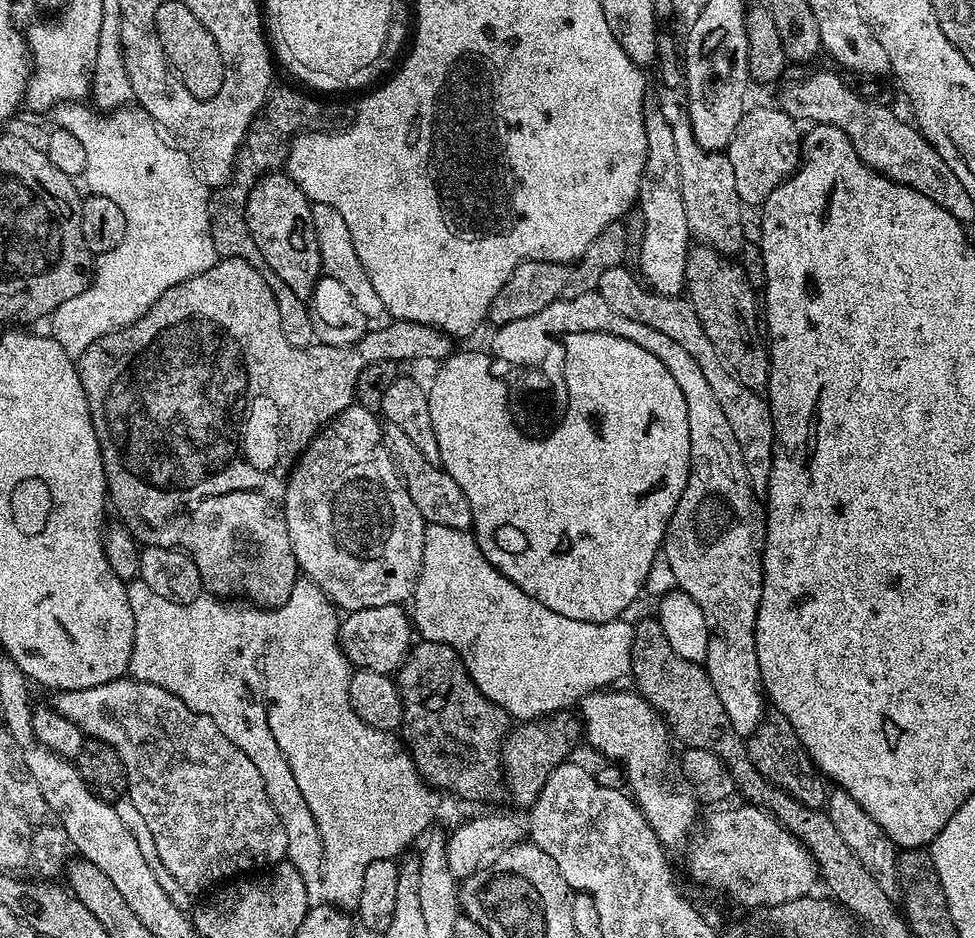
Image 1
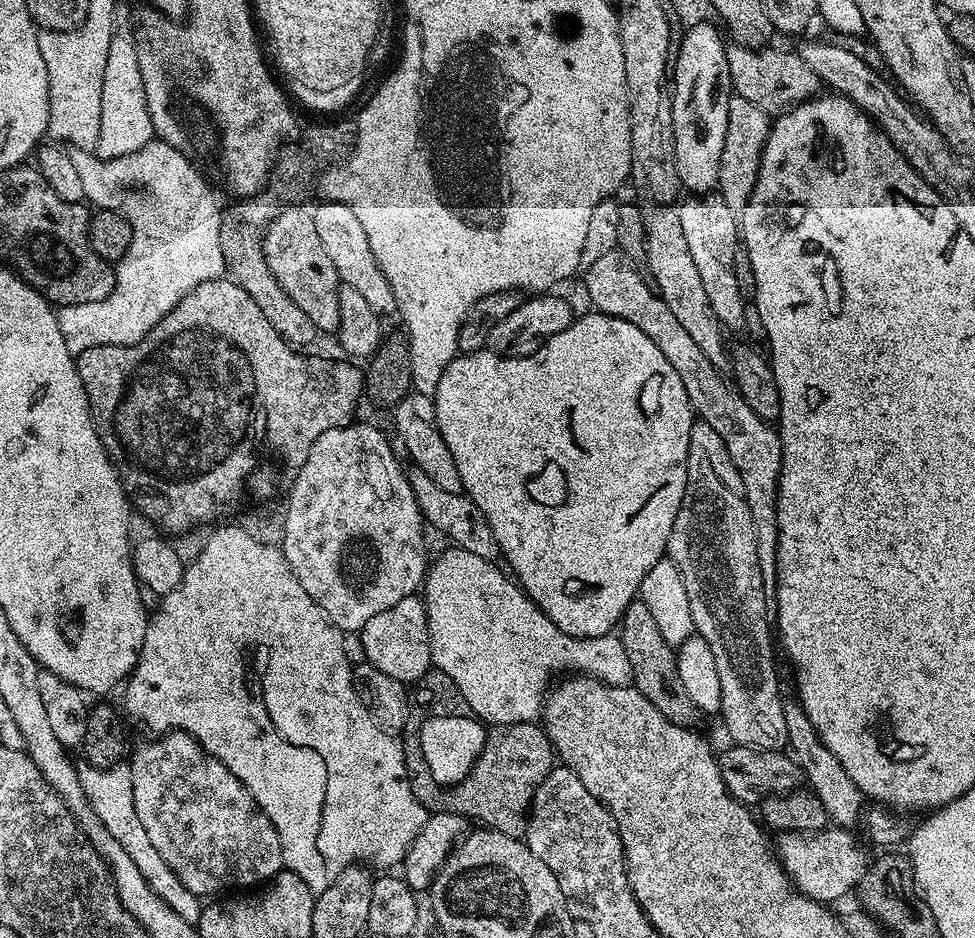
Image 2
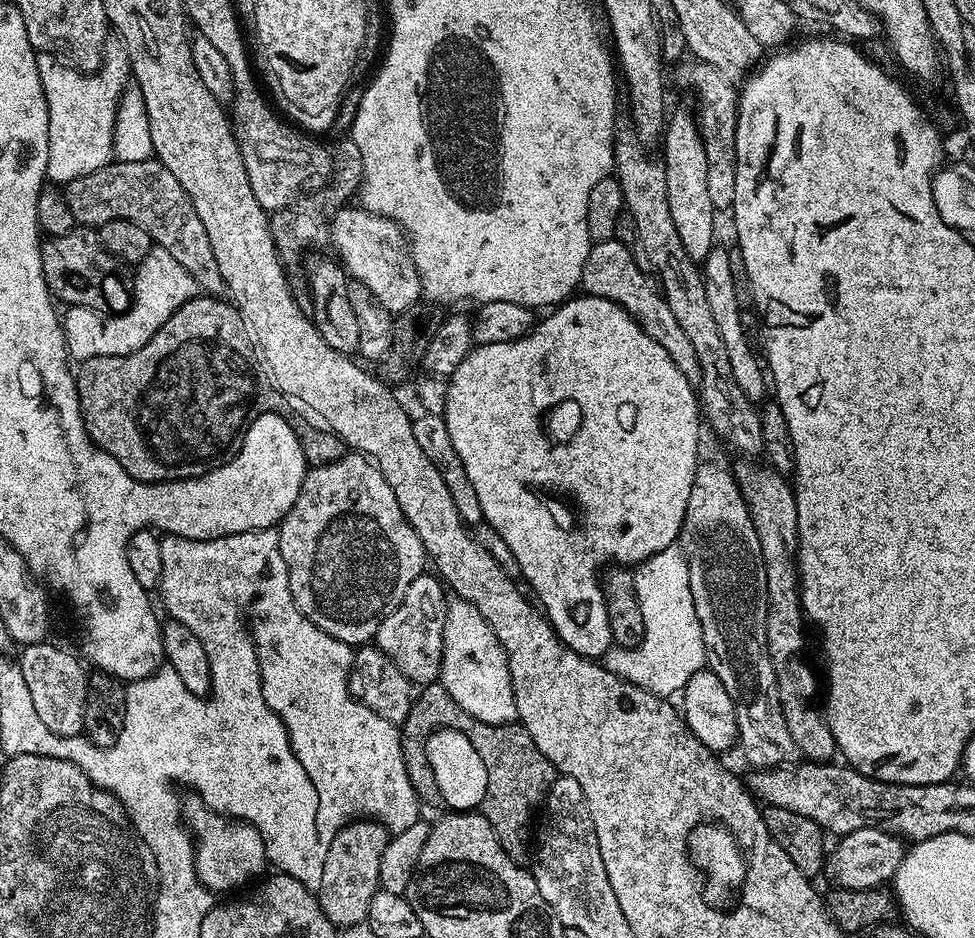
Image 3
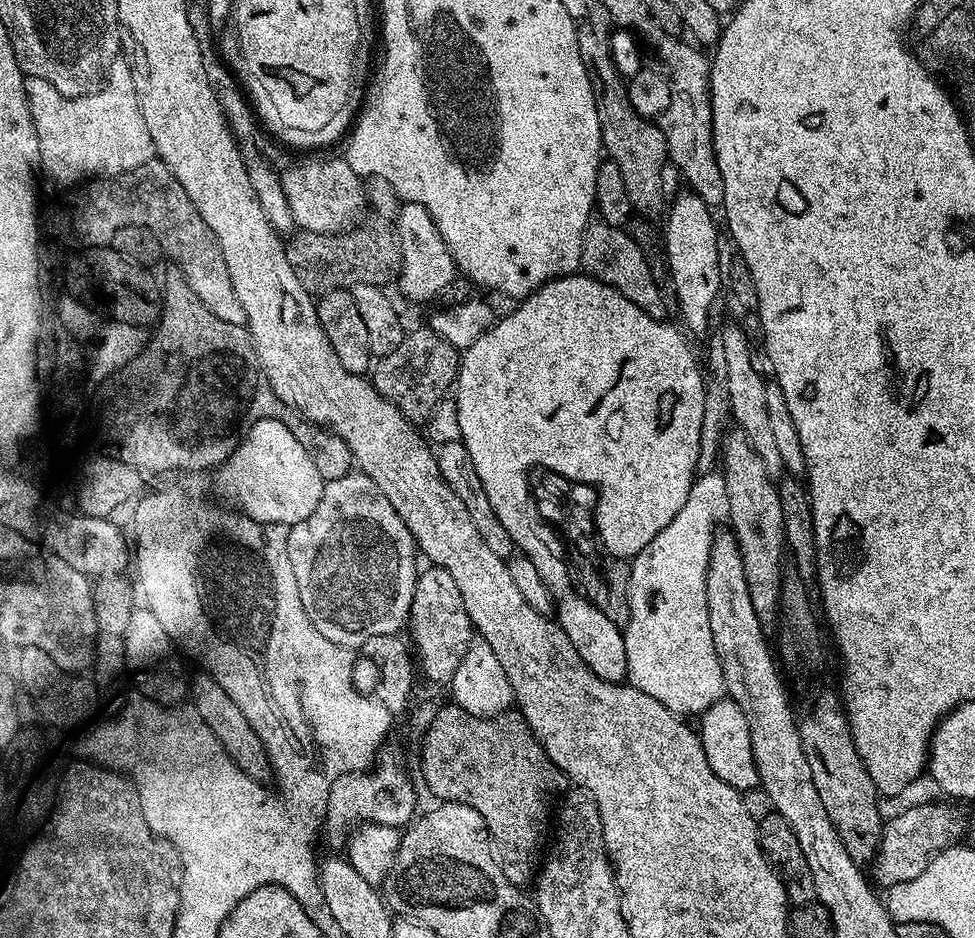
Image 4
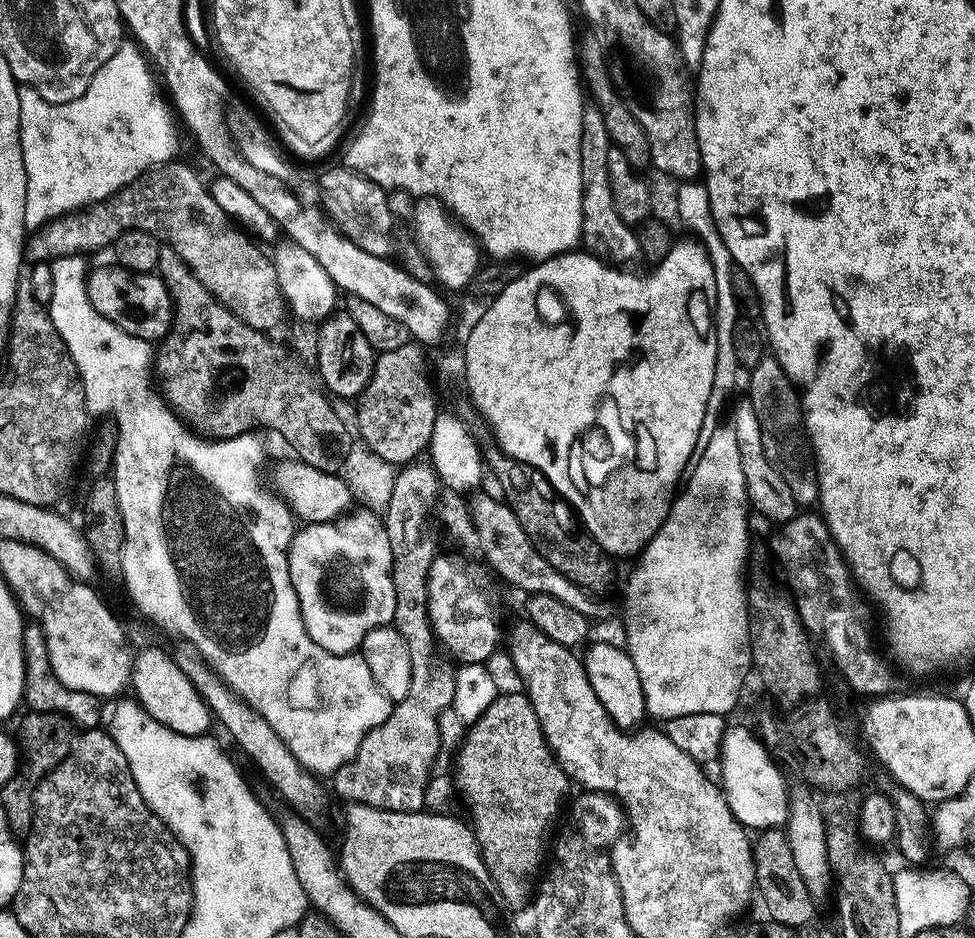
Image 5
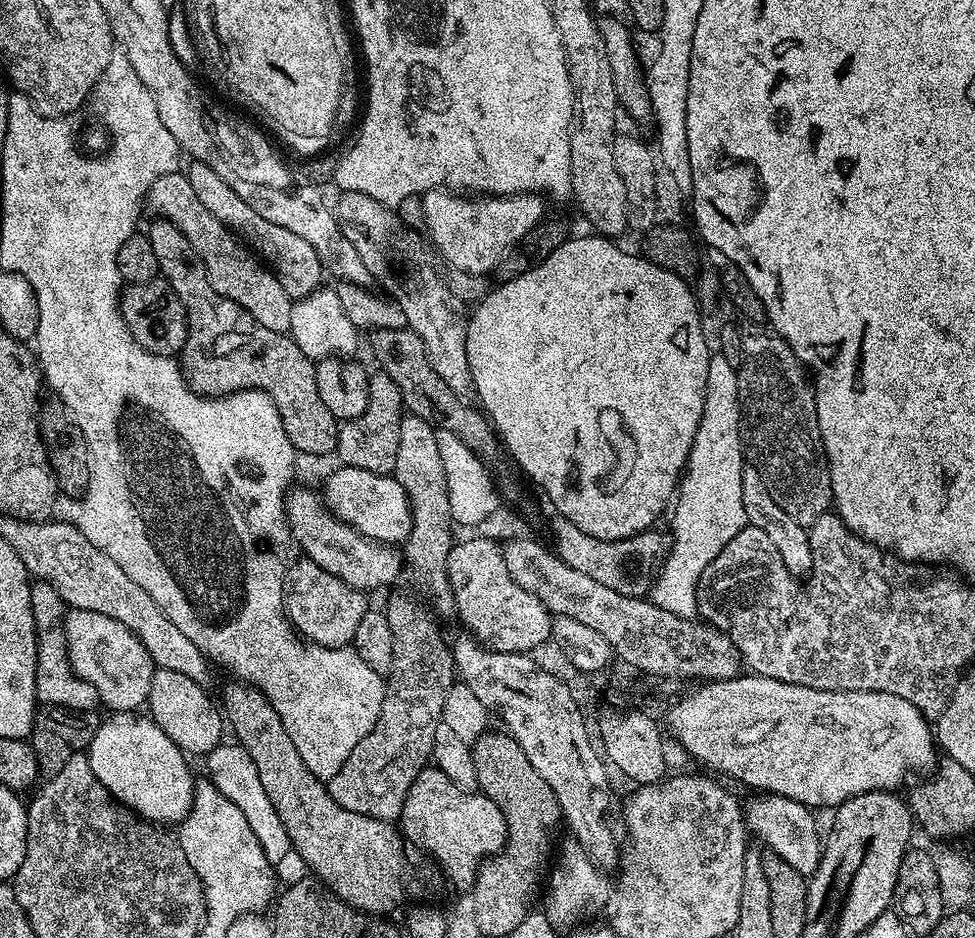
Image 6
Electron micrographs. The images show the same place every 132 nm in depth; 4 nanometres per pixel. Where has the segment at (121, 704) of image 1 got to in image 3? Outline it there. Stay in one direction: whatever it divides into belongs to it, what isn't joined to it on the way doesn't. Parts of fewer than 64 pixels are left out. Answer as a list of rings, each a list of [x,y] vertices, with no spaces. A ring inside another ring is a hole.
[[[199,798],[191,799],[183,801],[182,816],[194,837],[196,876],[204,883],[204,887],[213,894],[219,894],[219,892],[228,892],[231,888],[243,889],[257,878],[263,877],[264,868],[267,869],[269,863],[260,831],[252,824],[213,812]]]

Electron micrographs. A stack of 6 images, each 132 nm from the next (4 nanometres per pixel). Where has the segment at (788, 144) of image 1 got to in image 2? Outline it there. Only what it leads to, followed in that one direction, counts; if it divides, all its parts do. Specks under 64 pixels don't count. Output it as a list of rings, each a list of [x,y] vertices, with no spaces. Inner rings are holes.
[[[731,95],[728,98],[728,121],[725,124],[725,141],[722,142],[722,162],[718,170],[718,194],[734,213],[743,212],[748,204],[748,196],[756,185],[756,175],[760,169],[760,159],[770,127],[769,113],[763,112],[754,102]]]

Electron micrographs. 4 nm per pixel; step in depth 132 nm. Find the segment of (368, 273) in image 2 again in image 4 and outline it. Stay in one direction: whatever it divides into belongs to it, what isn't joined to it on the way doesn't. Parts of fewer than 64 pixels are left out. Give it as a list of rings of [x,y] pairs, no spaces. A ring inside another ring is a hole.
[[[401,203],[394,227],[400,241],[400,274],[398,285],[404,296],[412,300],[431,301],[457,279],[458,269],[434,218],[421,204]]]

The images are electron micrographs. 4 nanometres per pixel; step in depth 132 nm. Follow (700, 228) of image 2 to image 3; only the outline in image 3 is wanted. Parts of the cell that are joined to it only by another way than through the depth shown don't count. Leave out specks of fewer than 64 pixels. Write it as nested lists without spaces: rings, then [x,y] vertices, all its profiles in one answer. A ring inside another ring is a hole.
[[[720,246],[713,247],[711,254],[702,261],[702,275],[706,286],[706,298],[710,301],[714,322],[718,325],[718,334],[722,334],[722,342],[726,342],[726,354],[730,357],[730,366],[734,373],[734,382],[738,382],[742,394],[753,402],[765,399],[764,391],[769,391],[770,384],[766,379],[765,369],[762,367],[761,357],[752,349],[748,341],[748,332],[744,329],[745,313],[740,311],[735,294],[736,279],[731,274],[734,260],[728,257],[728,252]],[[757,356],[757,357],[756,357]],[[761,368],[761,369],[760,369]],[[765,380],[765,381],[764,381]]]

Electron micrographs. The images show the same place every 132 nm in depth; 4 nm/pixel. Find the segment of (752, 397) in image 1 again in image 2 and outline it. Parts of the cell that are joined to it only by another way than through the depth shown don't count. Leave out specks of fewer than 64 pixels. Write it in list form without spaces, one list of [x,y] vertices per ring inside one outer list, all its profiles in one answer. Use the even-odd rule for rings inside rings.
[[[619,250],[602,254],[602,258],[598,258],[598,262],[587,265],[585,272],[588,273],[584,276],[584,288],[588,291],[588,300],[592,303],[590,305],[597,312],[604,312],[607,316],[614,318],[622,318],[626,322],[632,323],[633,326],[638,326],[638,330],[642,330],[642,334],[646,334],[646,338],[650,338],[650,342],[654,342],[654,346],[658,346],[658,350],[662,350],[666,362],[670,362],[670,366],[674,366],[678,378],[682,378],[682,386],[686,386],[686,394],[688,401],[692,403],[693,413],[703,423],[709,424],[714,430],[714,434],[718,434],[718,438],[722,438],[722,442],[726,442],[726,450],[730,450],[730,458],[742,478],[742,490],[746,494],[746,502],[750,506],[750,518],[754,518],[754,542],[758,545],[758,566],[762,566],[764,589],[769,594],[775,593],[776,547],[778,546],[776,495],[778,494],[780,467],[782,466],[780,433],[771,423],[763,420],[751,410],[728,380],[724,381],[725,377],[713,366],[710,358],[706,358],[706,354],[702,354],[702,349],[694,343],[694,338],[690,338],[689,332],[678,323],[678,318],[674,318],[674,314],[670,314],[670,306],[666,306],[660,293],[654,290],[653,285],[645,279],[642,272],[642,277],[640,277],[640,272],[636,268],[639,267],[633,260]]]

